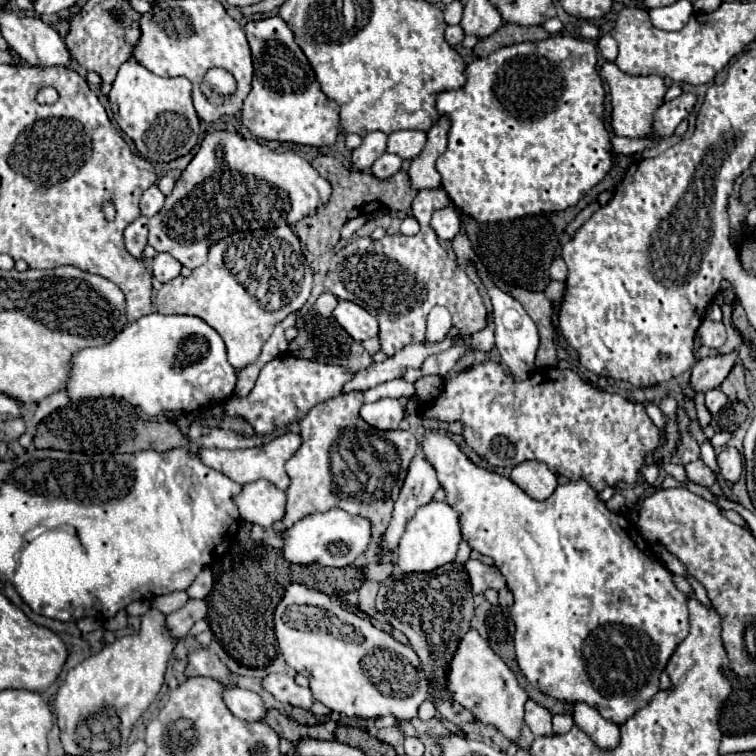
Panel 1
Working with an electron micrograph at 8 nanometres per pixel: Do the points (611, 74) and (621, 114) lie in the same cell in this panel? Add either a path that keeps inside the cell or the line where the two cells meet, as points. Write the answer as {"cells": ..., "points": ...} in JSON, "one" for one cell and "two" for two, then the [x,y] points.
{"cells":"one","points":[[620,95]]}

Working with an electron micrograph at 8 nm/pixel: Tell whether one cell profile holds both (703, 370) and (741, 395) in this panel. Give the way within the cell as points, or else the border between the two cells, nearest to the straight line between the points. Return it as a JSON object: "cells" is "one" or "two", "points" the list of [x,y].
{"cells":"two","points":[[720,388],[722,381],[730,374],[732,367],[739,362]]}

